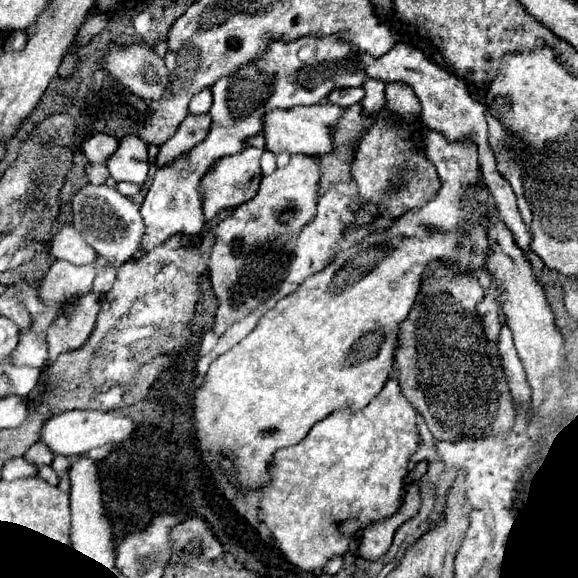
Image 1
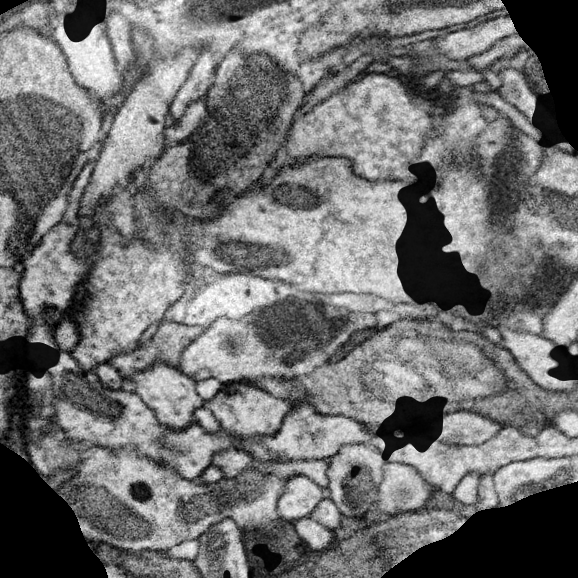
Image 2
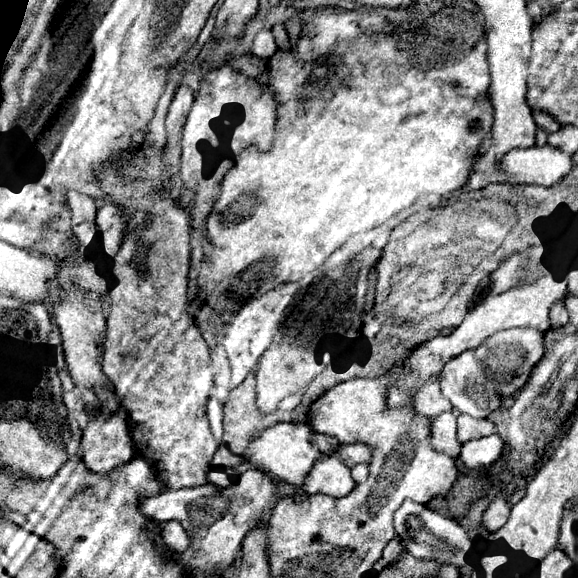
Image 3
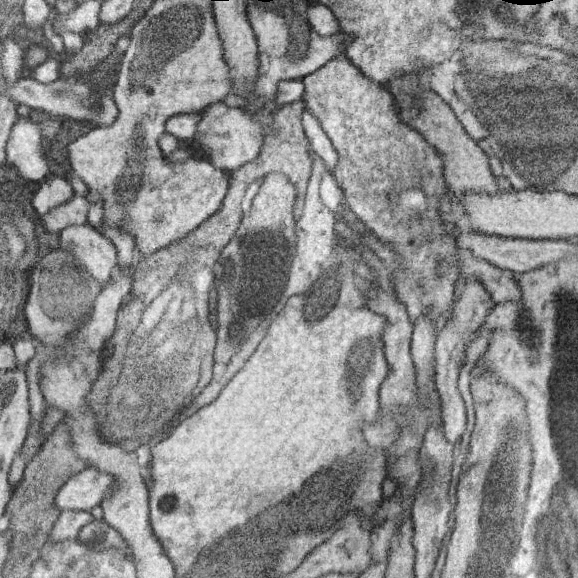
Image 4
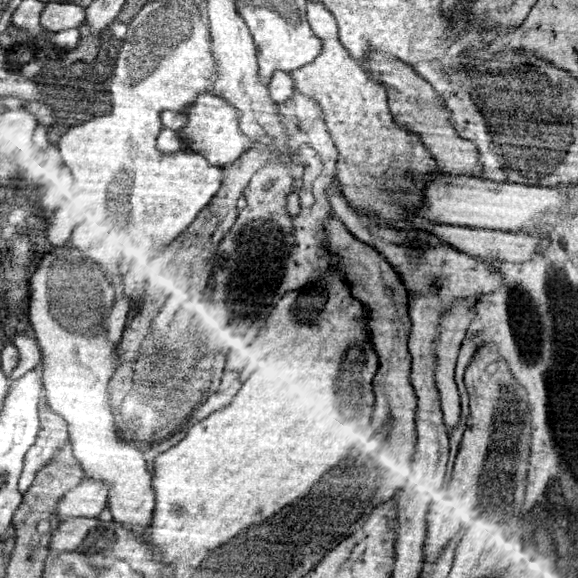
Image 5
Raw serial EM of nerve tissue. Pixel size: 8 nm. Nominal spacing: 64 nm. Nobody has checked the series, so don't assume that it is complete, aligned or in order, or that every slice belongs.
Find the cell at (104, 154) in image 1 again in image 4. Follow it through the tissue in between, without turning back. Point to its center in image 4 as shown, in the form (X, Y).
(53, 192)

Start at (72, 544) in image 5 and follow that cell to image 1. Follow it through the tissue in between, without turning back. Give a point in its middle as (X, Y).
(41, 455)

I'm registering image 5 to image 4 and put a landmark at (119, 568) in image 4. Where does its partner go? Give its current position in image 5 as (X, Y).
(126, 574)

